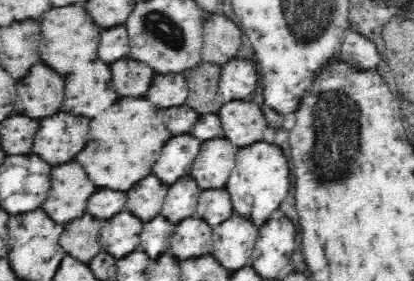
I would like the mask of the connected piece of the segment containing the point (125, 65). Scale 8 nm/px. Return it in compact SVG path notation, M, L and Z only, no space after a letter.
M117 61L111 65L115 89L125 97L143 97L151 89L151 83L157 75L147 65L139 61Z

